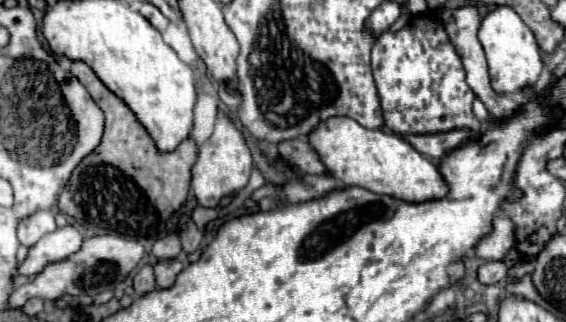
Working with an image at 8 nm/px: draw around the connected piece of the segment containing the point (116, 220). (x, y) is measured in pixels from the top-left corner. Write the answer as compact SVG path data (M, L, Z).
M72 61L72 75L88 89L96 105L104 111L106 129L96 151L82 159L66 183L58 209L80 223L94 223L112 235L134 239L158 239L166 233L168 219L188 197L190 169L196 161L196 143L182 141L178 149L160 153L148 131L136 121L134 113L96 77L84 61Z

